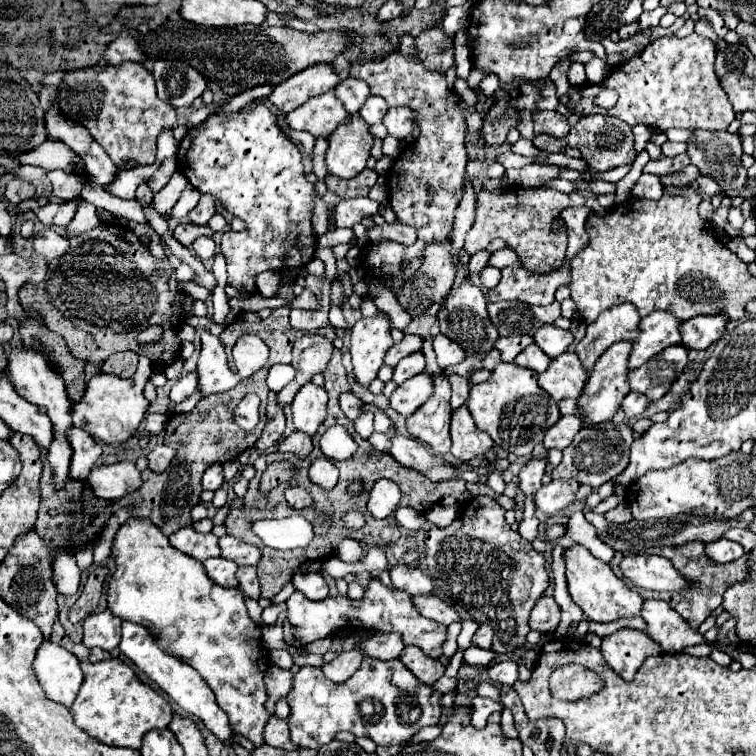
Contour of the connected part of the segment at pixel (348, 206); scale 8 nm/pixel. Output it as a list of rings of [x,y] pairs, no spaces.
[[[369,198],[341,200],[333,212],[333,218],[337,228],[351,228],[355,222],[371,218],[375,212],[379,212],[379,202],[373,202]]]

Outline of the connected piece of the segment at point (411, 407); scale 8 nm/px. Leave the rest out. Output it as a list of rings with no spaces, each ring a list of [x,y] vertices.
[[[417,374],[411,380],[405,380],[391,396],[391,408],[401,416],[411,416],[433,392],[433,380],[429,374]]]

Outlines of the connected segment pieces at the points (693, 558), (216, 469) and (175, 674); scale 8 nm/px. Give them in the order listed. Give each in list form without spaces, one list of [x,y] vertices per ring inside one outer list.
[[[689,542],[689,544],[683,544],[683,546],[673,546],[669,548],[669,560],[671,564],[685,576],[687,582],[693,584],[693,588],[689,592],[683,592],[683,594],[675,594],[675,592],[653,592],[651,598],[655,600],[665,600],[671,608],[673,606],[679,606],[679,608],[673,608],[693,630],[699,628],[699,624],[723,602],[723,592],[733,586],[733,584],[739,584],[741,580],[745,580],[749,576],[749,554],[741,556],[739,560],[731,562],[731,564],[715,564],[713,560],[709,560],[703,552],[705,544],[701,542]]]
[[[213,464],[203,474],[203,482],[201,484],[203,484],[203,490],[211,490],[211,492],[221,488],[221,484],[223,484],[223,468],[221,468],[221,464]]]
[[[123,622],[123,640],[121,640],[119,648],[121,648],[121,652],[123,652],[135,666],[139,666],[153,682],[157,682],[159,688],[163,688],[183,710],[187,710],[189,714],[193,714],[195,718],[199,718],[199,720],[205,724],[205,728],[207,728],[209,732],[213,732],[223,744],[229,744],[229,742],[235,744],[235,742],[233,742],[235,732],[231,730],[225,712],[217,706],[217,702],[215,702],[215,698],[213,698],[213,692],[211,692],[211,688],[205,684],[205,680],[203,680],[189,664],[181,662],[179,658],[167,656],[167,654],[159,648],[157,640],[155,640],[153,636],[149,636],[149,630],[147,630],[147,628],[143,628],[143,626],[139,626],[139,624],[133,624],[133,622]]]

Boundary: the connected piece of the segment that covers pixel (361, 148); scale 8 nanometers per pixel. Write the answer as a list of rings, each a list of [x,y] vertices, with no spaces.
[[[351,114],[349,122],[339,124],[329,136],[329,148],[325,156],[329,174],[349,180],[363,172],[371,156],[373,142],[375,138],[369,132],[369,124],[365,124],[359,114]]]

